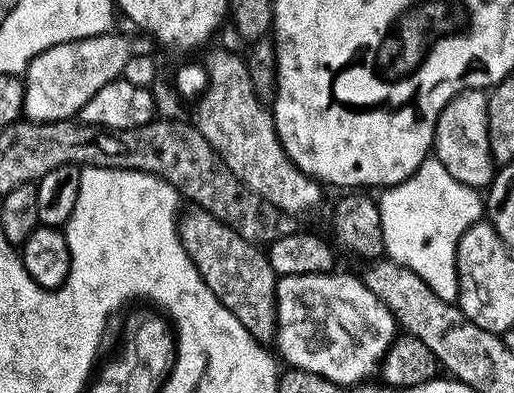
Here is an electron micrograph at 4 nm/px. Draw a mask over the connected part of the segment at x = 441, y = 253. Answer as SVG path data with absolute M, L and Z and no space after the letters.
M429 156L405 181L395 186L388 186L382 191L383 198L378 199L381 212L381 228L383 229L383 249L391 261L417 272L437 296L446 302L455 302L459 297L459 281L457 280L457 244L461 236L474 222L480 221L485 214L485 202L480 191L473 186L461 184L461 180L453 180L438 158Z

